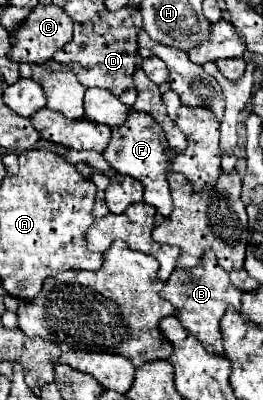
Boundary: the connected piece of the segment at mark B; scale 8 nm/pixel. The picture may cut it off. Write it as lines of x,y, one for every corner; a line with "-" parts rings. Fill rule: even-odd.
211,250
203,256
201,266
187,268
187,270
175,268
167,280
167,286
161,290
161,296
165,300
169,300
175,308
179,308
179,314
177,314
179,320
183,322
183,326
187,330
191,330
191,334
195,334
203,342
207,352
211,352
215,356
225,356
219,322
221,322
221,318
229,306
239,310
243,292
237,290
229,282
229,274
219,266
219,262

